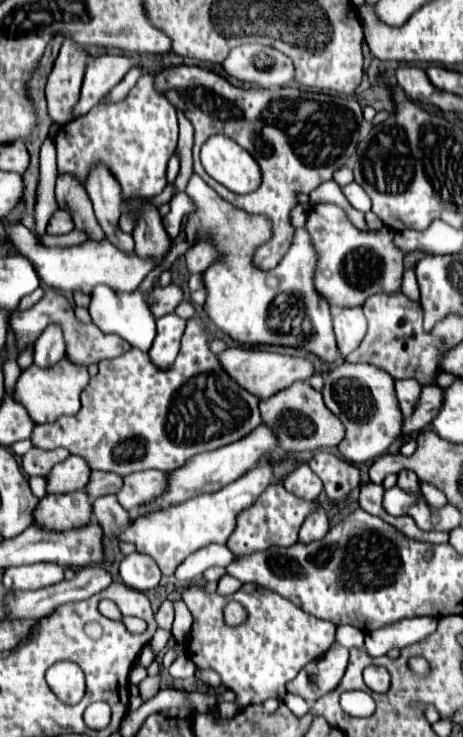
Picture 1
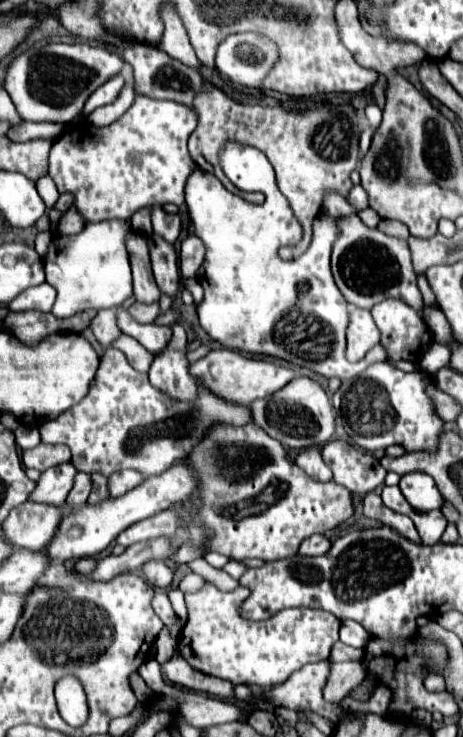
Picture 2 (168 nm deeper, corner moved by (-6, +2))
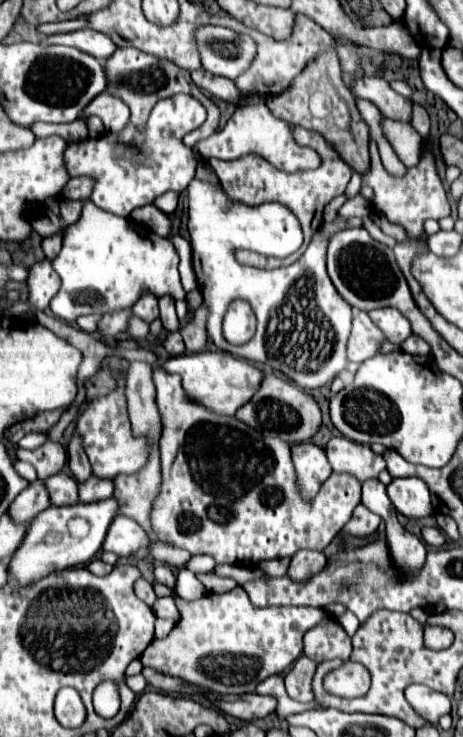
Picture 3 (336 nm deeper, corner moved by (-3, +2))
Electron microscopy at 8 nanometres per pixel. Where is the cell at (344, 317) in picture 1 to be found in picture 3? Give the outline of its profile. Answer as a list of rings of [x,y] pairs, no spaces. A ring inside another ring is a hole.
[[[359,312],[353,318],[353,330],[347,340],[347,358],[349,362],[361,364],[367,358],[375,356],[381,342],[385,340],[383,332],[371,322],[367,312]]]

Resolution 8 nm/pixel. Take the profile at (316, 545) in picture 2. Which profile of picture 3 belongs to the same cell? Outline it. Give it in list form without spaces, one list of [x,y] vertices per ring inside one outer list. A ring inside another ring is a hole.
[[[299,550],[291,558],[287,574],[293,580],[307,580],[307,576],[311,576],[313,572],[321,572],[321,568],[323,568],[325,562],[327,562],[327,558],[319,550]]]

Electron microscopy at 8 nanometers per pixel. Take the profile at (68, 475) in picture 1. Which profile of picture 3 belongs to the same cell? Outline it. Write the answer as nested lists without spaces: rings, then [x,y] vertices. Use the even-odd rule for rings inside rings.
[[[35,480],[15,498],[15,502],[7,512],[15,516],[15,520],[31,520],[49,506],[51,506],[51,498],[43,480]]]

